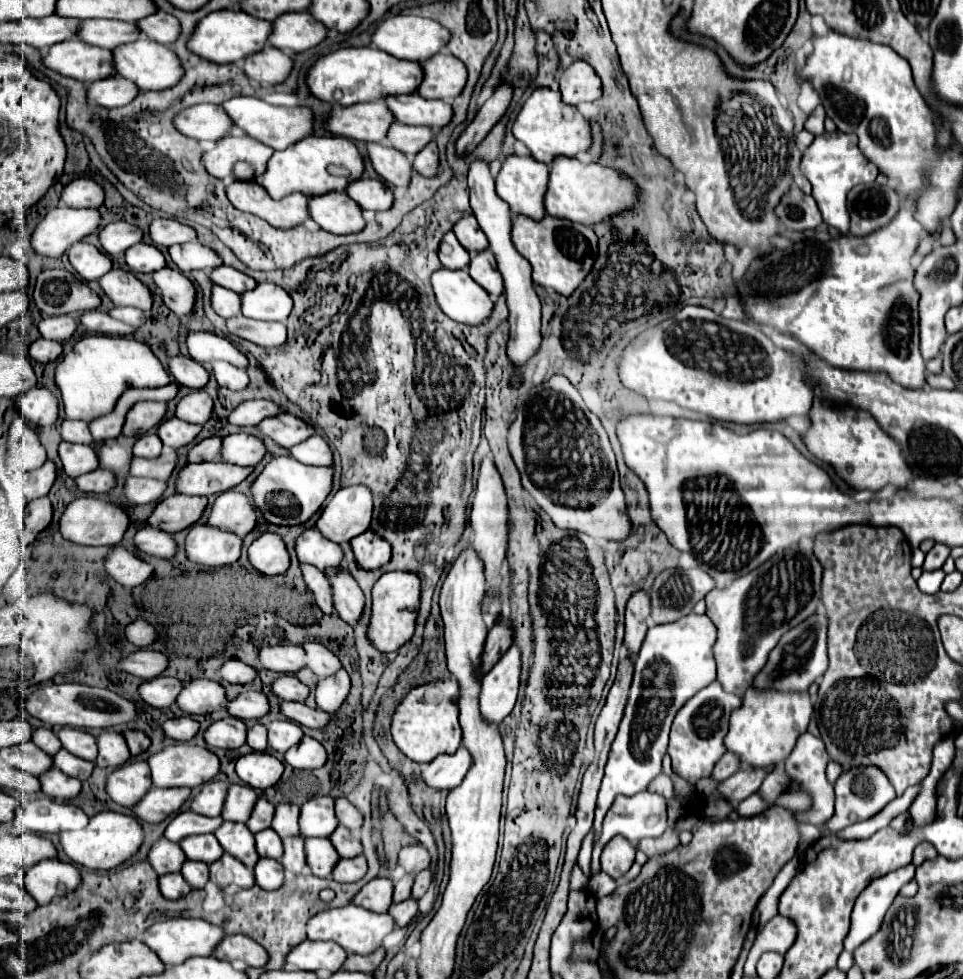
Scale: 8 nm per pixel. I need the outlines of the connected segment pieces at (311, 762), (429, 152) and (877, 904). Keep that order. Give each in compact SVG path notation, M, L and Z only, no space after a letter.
M303 736L301 742L285 752L285 762L299 770L321 768L327 760L325 748L311 736Z
M431 140L431 144L427 144L413 160L413 168L423 174L423 176L435 176L437 174L437 166L439 166L439 154L437 154L437 144L435 140Z
M903 866L895 872L875 878L863 894L859 894L853 914L851 914L851 930L845 938L845 950L853 952L859 944L869 940L875 932L879 932L885 914L895 900L901 886L911 882L915 876L915 866Z

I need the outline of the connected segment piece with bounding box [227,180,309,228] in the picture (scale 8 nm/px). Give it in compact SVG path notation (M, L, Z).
M255 180L229 182L227 198L237 210L255 214L275 228L293 228L309 218L307 196L293 192L281 200L273 200Z

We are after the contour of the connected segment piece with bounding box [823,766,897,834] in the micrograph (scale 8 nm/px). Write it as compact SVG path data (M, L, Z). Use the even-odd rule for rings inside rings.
M867 766L867 768L853 768L849 772L843 772L837 782L835 782L835 814L831 820L825 822L825 830L827 832L839 832L855 822L863 822L873 818L877 812L881 812L893 798L895 798L895 790L891 786L891 782L887 780L887 776L875 768L875 766Z

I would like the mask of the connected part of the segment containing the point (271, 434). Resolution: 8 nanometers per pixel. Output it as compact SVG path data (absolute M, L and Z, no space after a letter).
M281 412L279 416L267 416L267 420L261 420L257 424L257 428L263 436L271 438L273 442L277 442L283 448L291 448L315 434L313 426L305 424L303 420L299 420L287 412Z

